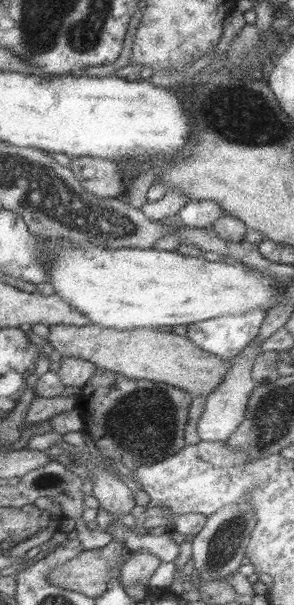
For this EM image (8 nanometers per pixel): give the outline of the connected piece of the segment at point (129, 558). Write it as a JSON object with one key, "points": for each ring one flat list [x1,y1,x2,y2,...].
{"points":[[150,552,128,554,120,567,120,581,124,589,134,583,148,584,160,563,160,557]]}

